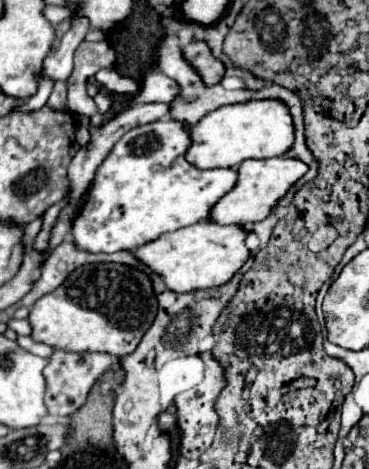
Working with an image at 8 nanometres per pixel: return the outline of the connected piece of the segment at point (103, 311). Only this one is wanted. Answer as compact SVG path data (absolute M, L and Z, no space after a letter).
M85 264L69 274L69 278L51 294L45 294L35 302L29 312L29 324L33 328L31 338L37 342L45 342L55 350L69 350L69 352L107 352L113 356L127 356L131 354L143 334L153 324L159 310L159 302L153 292L151 278L141 272L139 268L125 266L125 264Z

